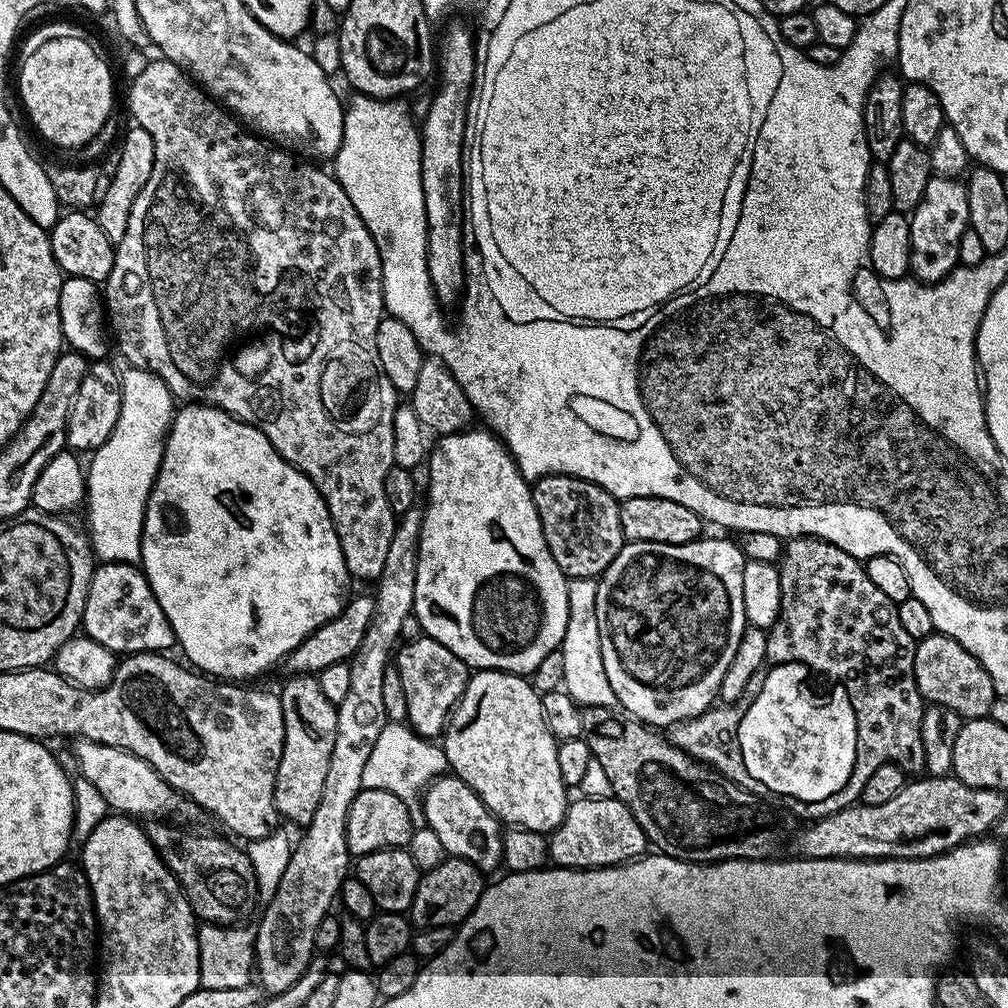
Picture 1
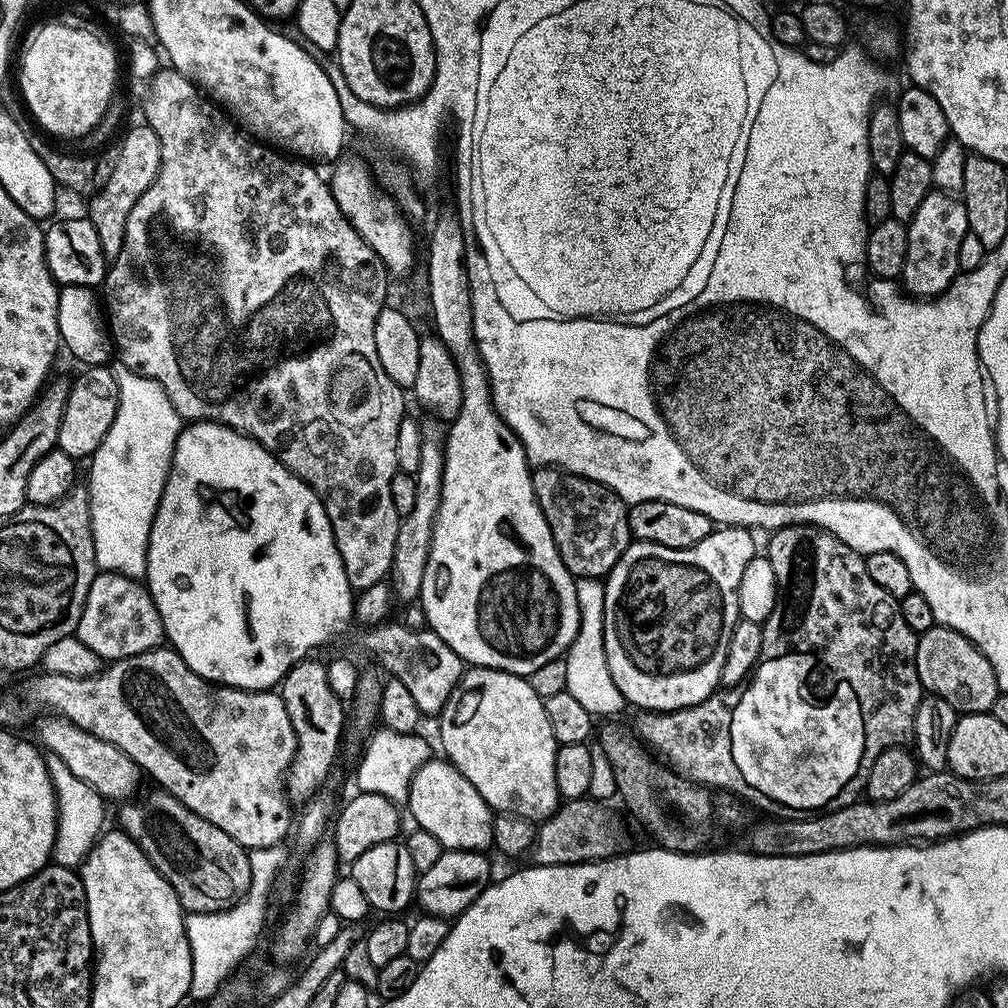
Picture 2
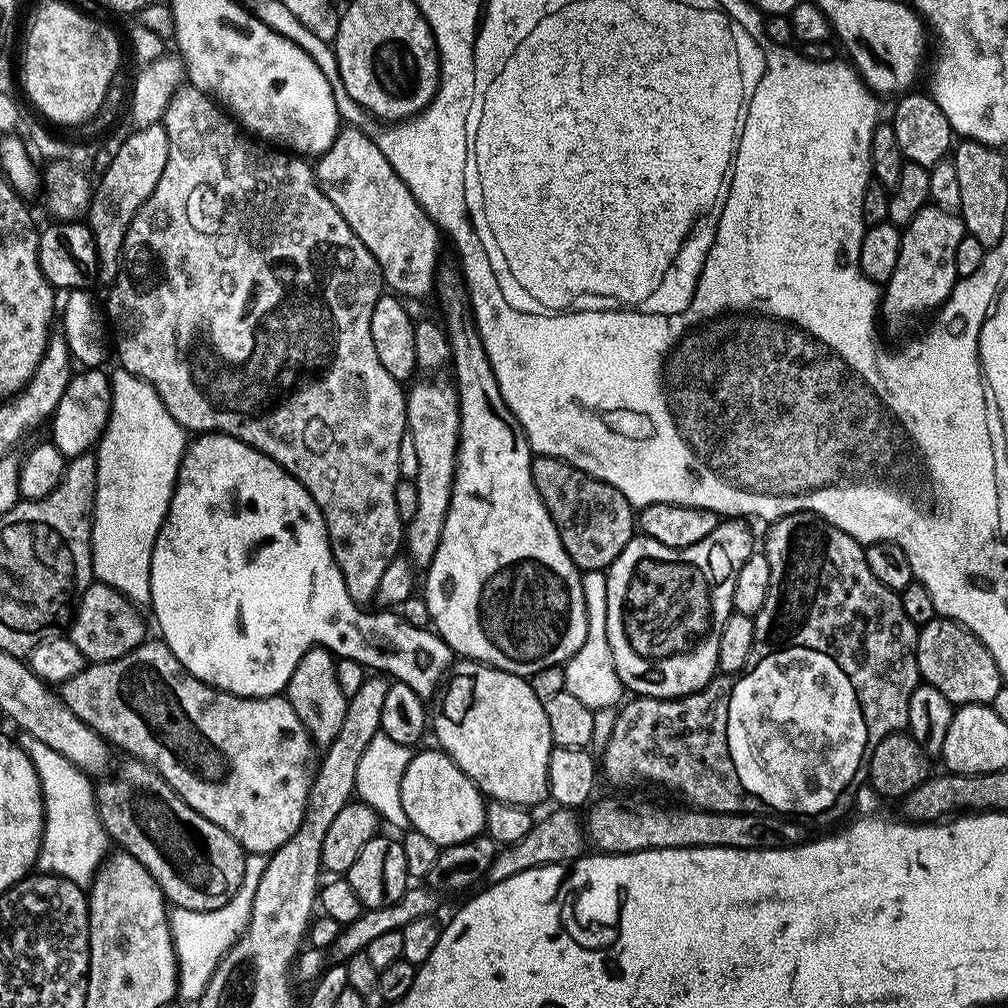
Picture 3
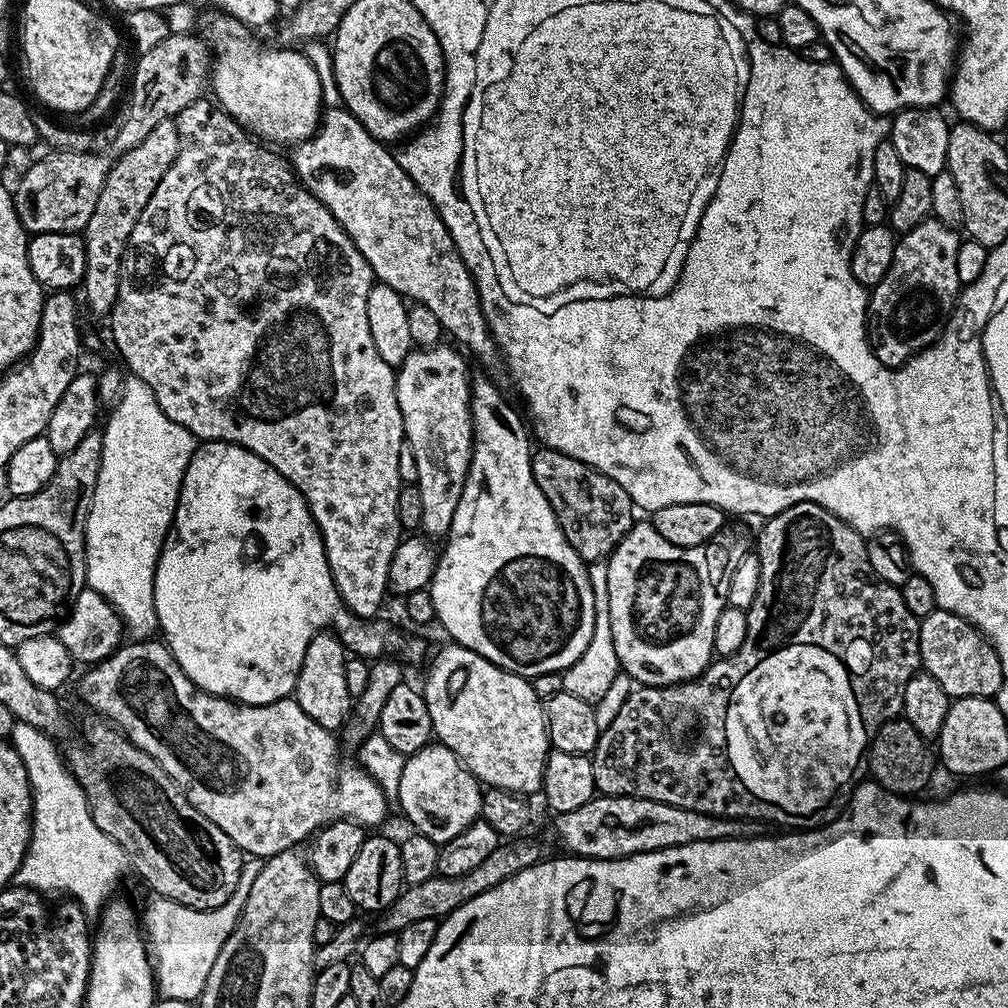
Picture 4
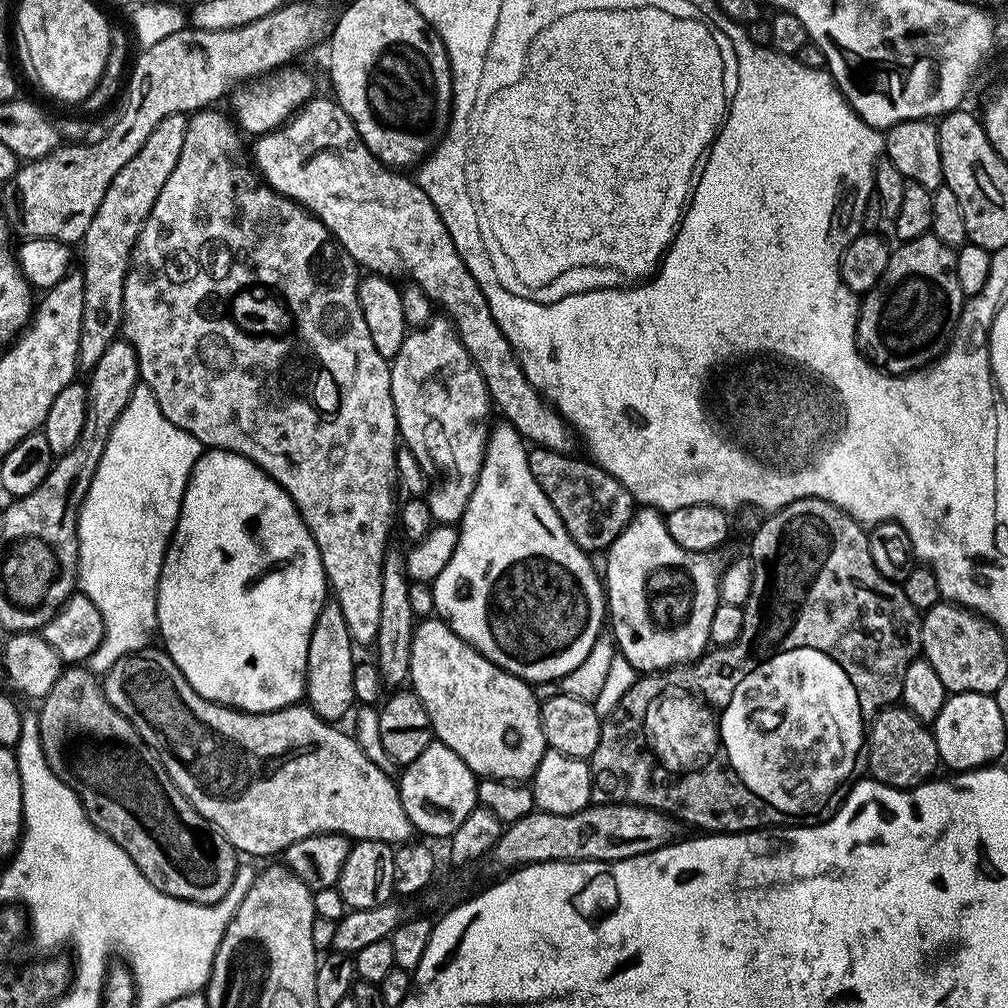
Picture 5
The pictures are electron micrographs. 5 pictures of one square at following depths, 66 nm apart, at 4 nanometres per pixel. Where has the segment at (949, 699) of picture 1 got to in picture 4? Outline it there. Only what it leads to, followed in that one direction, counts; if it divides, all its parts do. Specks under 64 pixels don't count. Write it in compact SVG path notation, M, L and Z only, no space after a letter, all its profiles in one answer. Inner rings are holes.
M937 608L920 620L920 662L950 698L995 697L1006 679L996 649L984 633L966 618Z

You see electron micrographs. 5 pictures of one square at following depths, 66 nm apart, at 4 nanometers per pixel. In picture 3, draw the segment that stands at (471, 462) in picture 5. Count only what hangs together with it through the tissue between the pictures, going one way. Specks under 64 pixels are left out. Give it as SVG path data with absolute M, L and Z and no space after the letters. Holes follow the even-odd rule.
M424 378L421 384L413 383L407 389L408 398L408 430L406 435L414 438L414 450L418 453L418 474L415 482L418 486L418 510L414 518L406 522L403 547L407 559L412 561L412 567L417 570L427 570L434 554L438 550L438 542L442 542L442 526L446 526L446 510L450 510L450 494L456 473L456 451L460 445L460 403L456 393L455 383L440 378Z

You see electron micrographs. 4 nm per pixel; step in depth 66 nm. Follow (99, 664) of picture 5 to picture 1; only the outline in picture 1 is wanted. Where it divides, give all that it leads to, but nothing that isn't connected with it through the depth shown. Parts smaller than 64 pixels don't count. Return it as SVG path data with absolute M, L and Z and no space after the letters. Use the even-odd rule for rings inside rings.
M127 362L121 363L118 371L122 386L122 410L118 414L118 422L114 422L110 438L91 453L89 460L92 461L87 461L86 509L88 508L88 524L92 527L90 543L95 559L100 562L136 564L140 559L144 511L164 457L164 441L168 438L168 429L172 427L174 397L166 382L162 382L162 378L158 378L155 372L147 372Z

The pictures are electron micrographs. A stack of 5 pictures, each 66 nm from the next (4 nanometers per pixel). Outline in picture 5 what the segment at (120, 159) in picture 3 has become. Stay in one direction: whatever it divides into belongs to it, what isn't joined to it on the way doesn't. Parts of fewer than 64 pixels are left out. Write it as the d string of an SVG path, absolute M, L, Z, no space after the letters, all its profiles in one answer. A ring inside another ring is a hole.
M187 115L162 118L162 122L154 126L154 134L142 142L142 150L138 150L138 154L134 154L134 158L130 158L130 162L126 162L118 174L114 174L114 182L110 182L106 198L102 198L102 206L98 206L98 214L94 214L90 230L86 230L82 241L84 293L78 361L81 369L91 370L98 358L106 354L106 346L121 335L126 274L132 251L154 202L158 202L158 194L162 194L162 186L166 186L166 178L170 178L170 174L174 174L174 166L178 166L182 142L186 142L187 126Z

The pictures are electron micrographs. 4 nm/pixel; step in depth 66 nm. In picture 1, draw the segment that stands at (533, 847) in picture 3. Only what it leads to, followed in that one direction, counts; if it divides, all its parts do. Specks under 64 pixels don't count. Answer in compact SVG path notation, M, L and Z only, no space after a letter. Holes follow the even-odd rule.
M581 795L568 805L562 822L550 834L548 855L551 863L557 868L612 868L616 864L626 864L639 860L649 851L648 835L638 826L638 818L630 814L630 810L615 796L590 797Z

